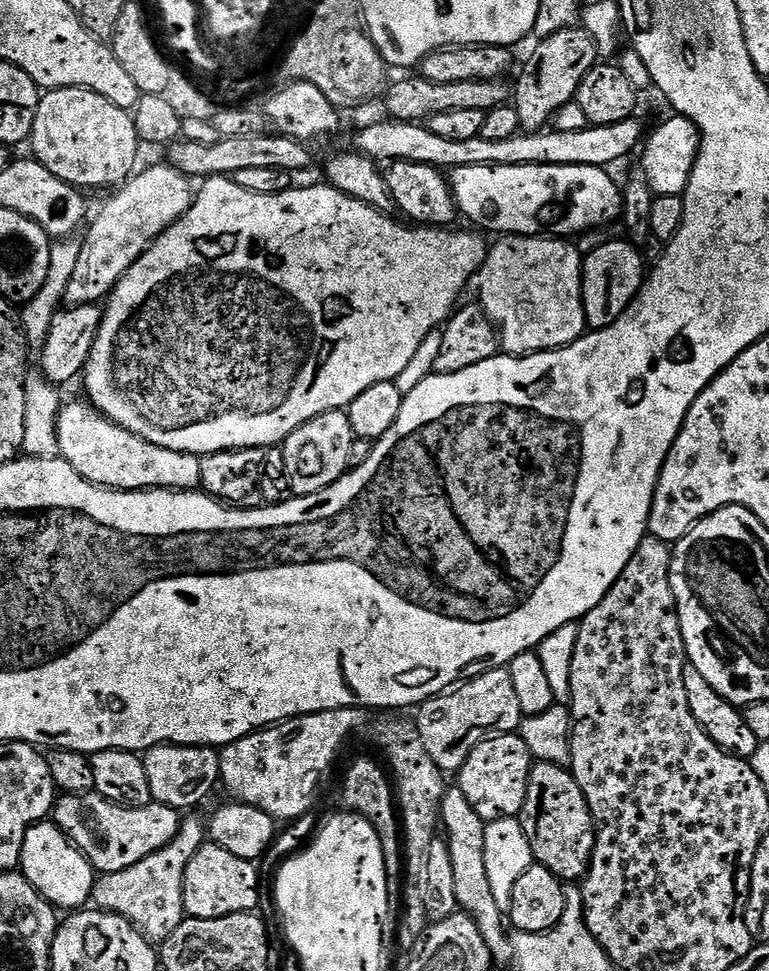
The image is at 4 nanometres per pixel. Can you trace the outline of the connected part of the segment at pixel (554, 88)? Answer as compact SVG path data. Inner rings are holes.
M583 26L558 30L558 34L550 34L550 38L540 40L537 48L533 50L524 73L520 76L516 88L514 84L514 107L518 110L520 126L524 132L543 132L549 127L550 121L555 117L562 106L573 103L576 99L576 92L582 86L582 78L590 74L590 70L598 62L594 38Z

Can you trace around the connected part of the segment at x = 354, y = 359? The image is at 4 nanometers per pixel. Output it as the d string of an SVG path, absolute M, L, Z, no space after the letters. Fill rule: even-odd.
M210 176L201 184L204 185L198 188L194 196L194 202L186 210L184 216L174 222L149 245L134 264L126 270L124 276L121 277L111 292L111 295L108 296L102 308L100 329L96 334L96 341L90 350L90 356L82 373L84 388L88 391L88 396L86 396L87 403L91 404L96 411L102 413L106 419L113 420L118 426L130 430L130 434L134 434L154 446L162 446L166 450L185 452L191 456L199 456L201 458L214 455L216 452L232 452L243 448L270 450L275 444L276 447L283 445L284 440L290 438L290 434L294 434L294 430L298 430L298 426L302 426L306 422L310 422L327 412L339 412L347 409L348 405L354 402L354 398L358 398L358 394L362 394L362 390L370 390L370 386L374 386L378 382L386 382L387 380L395 382L398 374L402 374L402 369L410 363L410 358L414 358L415 352L418 351L418 346L422 346L422 338L426 338L426 334L437 331L438 326L443 325L448 317L452 315L457 307L458 301L456 299L459 298L460 291L467 286L468 279L471 276L473 279L479 273L480 265L483 264L488 256L489 241L486 242L482 237L475 236L475 234L480 235L475 231L472 231L473 233L452 232L456 230L449 230L444 226L409 226L407 223L404 223L405 225L399 224L398 221L391 220L393 218L391 215L382 213L377 208L371 208L368 204L358 202L324 182L314 185L313 188L290 186L285 192L275 192L274 194L254 194L250 190L242 190L227 176Z

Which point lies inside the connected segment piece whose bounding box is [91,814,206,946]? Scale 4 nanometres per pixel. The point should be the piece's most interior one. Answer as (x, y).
(150, 894)

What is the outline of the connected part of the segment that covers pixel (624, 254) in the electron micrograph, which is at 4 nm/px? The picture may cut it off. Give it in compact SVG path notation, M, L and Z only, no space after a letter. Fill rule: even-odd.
M612 240L583 257L580 293L584 299L584 318L589 329L613 324L631 306L632 299L640 293L640 286L646 279L643 255L631 243L621 240Z

